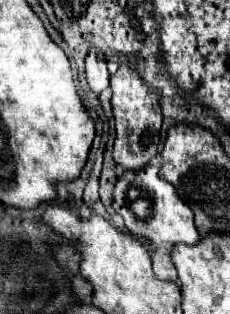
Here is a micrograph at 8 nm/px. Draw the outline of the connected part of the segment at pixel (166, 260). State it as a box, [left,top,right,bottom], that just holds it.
[114,166,200,282]

